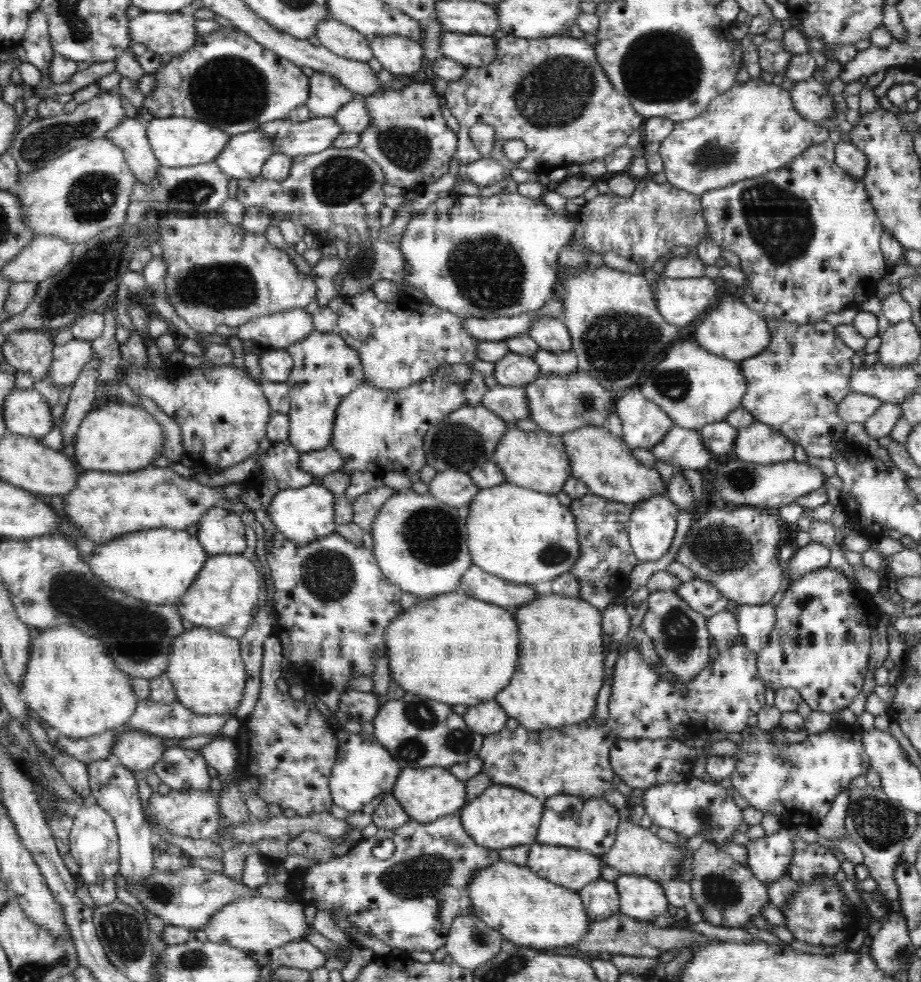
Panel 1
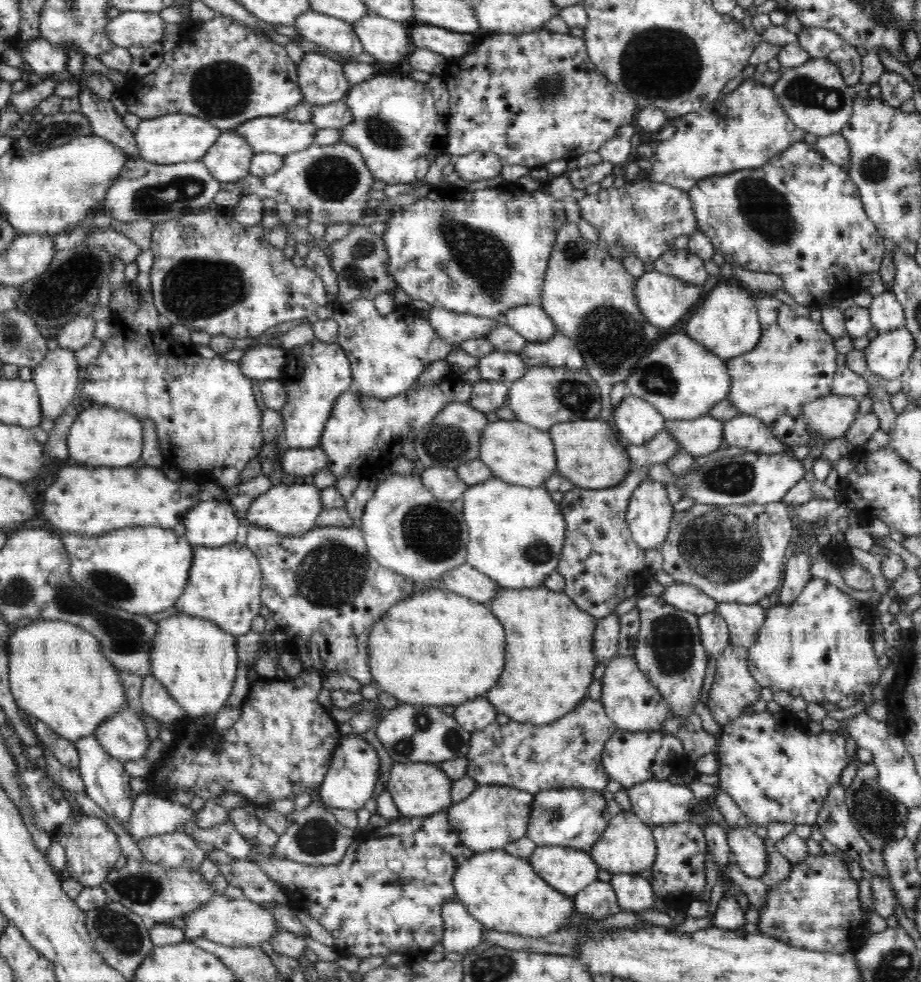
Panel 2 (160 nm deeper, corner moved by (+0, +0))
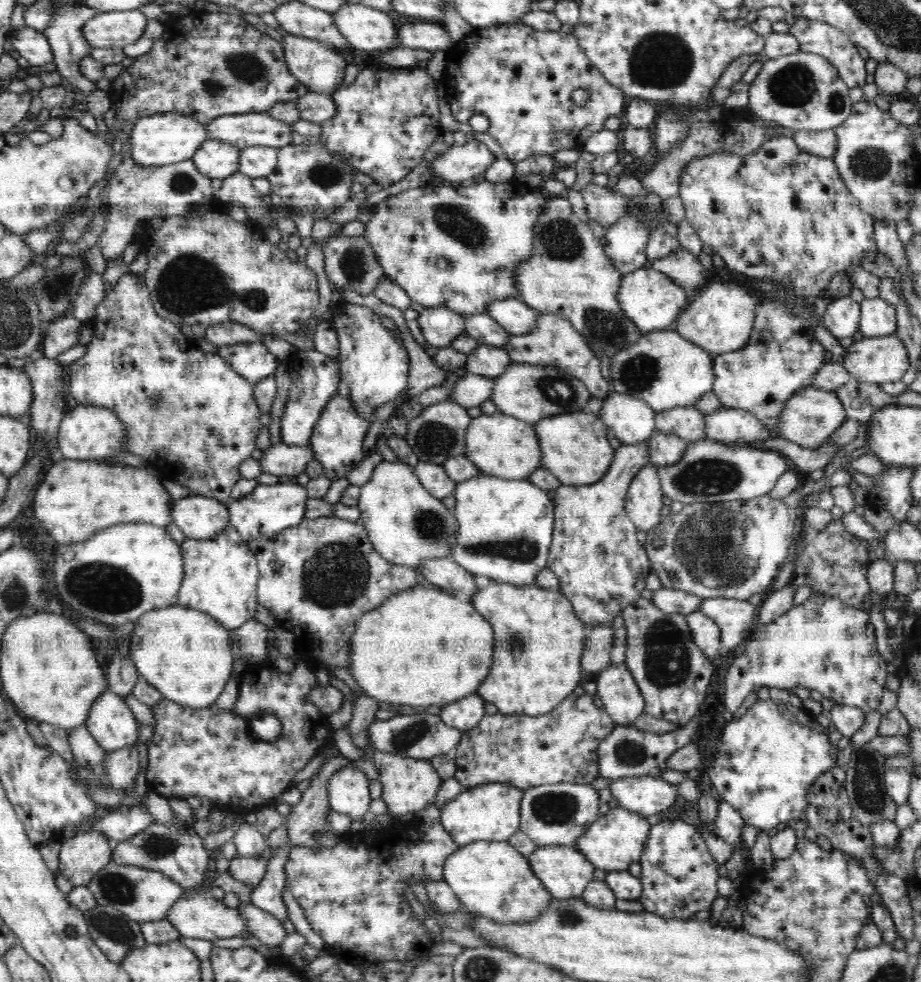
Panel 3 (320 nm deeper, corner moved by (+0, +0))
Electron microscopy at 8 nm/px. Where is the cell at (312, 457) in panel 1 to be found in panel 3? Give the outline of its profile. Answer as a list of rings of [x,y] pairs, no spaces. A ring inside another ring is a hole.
[[[276,444],[258,454],[262,473],[277,477],[296,477],[304,473],[308,462],[314,459],[314,452],[309,445]]]

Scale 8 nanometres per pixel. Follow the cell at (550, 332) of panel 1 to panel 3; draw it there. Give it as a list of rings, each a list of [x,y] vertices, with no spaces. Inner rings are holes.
[[[494,299],[487,304],[487,313],[510,335],[526,334],[542,314],[521,299]]]

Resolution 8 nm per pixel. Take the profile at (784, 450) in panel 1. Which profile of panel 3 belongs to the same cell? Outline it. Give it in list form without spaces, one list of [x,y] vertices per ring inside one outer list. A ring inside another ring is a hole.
[[[724,407],[705,416],[707,440],[742,446],[773,436],[771,430],[750,412]]]

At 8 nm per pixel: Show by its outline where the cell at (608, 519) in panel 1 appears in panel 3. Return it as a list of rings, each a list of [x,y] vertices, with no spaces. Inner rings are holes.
[[[646,442],[621,445],[610,464],[606,476],[598,483],[580,485],[560,485],[554,496],[554,534],[549,546],[547,567],[558,577],[559,590],[572,603],[574,612],[588,630],[596,626],[611,626],[614,618],[632,602],[641,597],[644,578],[652,572],[647,552],[639,542],[637,526],[625,512],[625,496],[632,480],[642,468],[651,464]]]

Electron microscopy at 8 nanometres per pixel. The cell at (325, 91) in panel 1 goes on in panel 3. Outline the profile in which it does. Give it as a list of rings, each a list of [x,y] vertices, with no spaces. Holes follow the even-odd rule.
[[[287,33],[283,48],[288,69],[316,93],[331,94],[342,84],[347,62],[335,50],[318,40]]]

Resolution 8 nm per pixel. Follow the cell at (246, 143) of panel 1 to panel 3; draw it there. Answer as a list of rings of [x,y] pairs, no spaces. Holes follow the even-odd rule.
[[[208,139],[200,145],[191,158],[196,168],[211,179],[224,180],[239,172],[240,148],[232,143]]]

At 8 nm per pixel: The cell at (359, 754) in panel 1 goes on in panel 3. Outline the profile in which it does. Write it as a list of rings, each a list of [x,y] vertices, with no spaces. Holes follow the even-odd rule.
[[[352,761],[332,774],[328,780],[327,795],[332,810],[347,814],[353,820],[369,817],[372,800],[368,777]]]

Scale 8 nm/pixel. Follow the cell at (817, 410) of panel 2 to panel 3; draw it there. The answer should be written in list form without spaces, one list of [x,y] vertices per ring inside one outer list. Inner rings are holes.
[[[814,386],[804,387],[786,402],[786,408],[780,415],[780,422],[771,430],[771,434],[804,448],[816,449],[824,445],[847,418],[844,405],[840,403],[840,398],[836,397],[834,391],[820,390]]]

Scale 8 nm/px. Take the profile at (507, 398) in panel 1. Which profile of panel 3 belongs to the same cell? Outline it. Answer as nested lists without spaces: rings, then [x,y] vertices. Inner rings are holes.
[[[466,372],[453,384],[449,401],[464,408],[480,407],[492,396],[493,379],[482,375]]]

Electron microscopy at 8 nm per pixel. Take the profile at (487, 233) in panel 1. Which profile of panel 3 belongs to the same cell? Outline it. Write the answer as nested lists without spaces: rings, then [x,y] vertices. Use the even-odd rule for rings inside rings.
[[[483,181],[481,183],[474,183],[463,189],[453,184],[441,185],[429,183],[423,187],[404,190],[404,192],[396,194],[396,196],[390,196],[386,200],[375,204],[371,219],[365,224],[363,236],[366,237],[368,244],[372,244],[372,250],[374,250],[375,257],[383,268],[385,276],[398,284],[398,286],[401,286],[412,301],[422,304],[425,308],[448,307],[450,310],[461,315],[484,313],[487,312],[487,304],[491,303],[494,299],[520,299],[515,283],[515,268],[531,255],[533,249],[533,228],[543,204],[548,202],[549,198],[550,196],[540,189],[524,194],[516,194],[512,182],[491,183]]]

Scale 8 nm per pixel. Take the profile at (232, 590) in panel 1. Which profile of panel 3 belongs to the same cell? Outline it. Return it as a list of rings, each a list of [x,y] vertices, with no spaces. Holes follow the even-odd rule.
[[[229,527],[216,538],[194,540],[185,538],[180,544],[183,556],[183,581],[177,594],[177,604],[208,613],[226,629],[237,629],[254,619],[259,605],[257,582],[258,561],[240,534]]]

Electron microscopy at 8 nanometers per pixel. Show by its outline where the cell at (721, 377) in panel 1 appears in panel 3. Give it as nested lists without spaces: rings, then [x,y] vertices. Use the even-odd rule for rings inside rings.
[[[660,330],[642,335],[635,343],[629,344],[610,357],[610,380],[614,393],[636,397],[647,403],[653,410],[666,412],[670,408],[692,408],[700,396],[713,392],[715,373],[713,364],[716,355],[708,353],[704,348],[692,344],[676,332]]]

